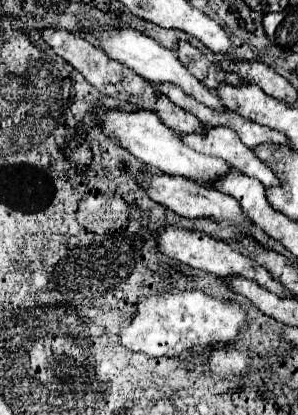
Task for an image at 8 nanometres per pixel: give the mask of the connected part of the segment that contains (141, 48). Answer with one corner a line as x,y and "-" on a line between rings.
123,28
123,30
105,30
105,32
93,32
93,36
99,40
99,46
113,58
119,60
121,64
129,66
131,70
135,70
137,74
141,74
143,78
147,78
153,84
175,84
179,86
185,94
197,98
199,102
203,102
205,106
213,108
213,110
225,110
225,104
221,102
221,98
217,98
201,80
193,78
193,74
189,74
189,70
185,70
185,64
181,64
181,60
177,58
175,50
163,48
159,42
155,42
153,38
131,30
131,28

